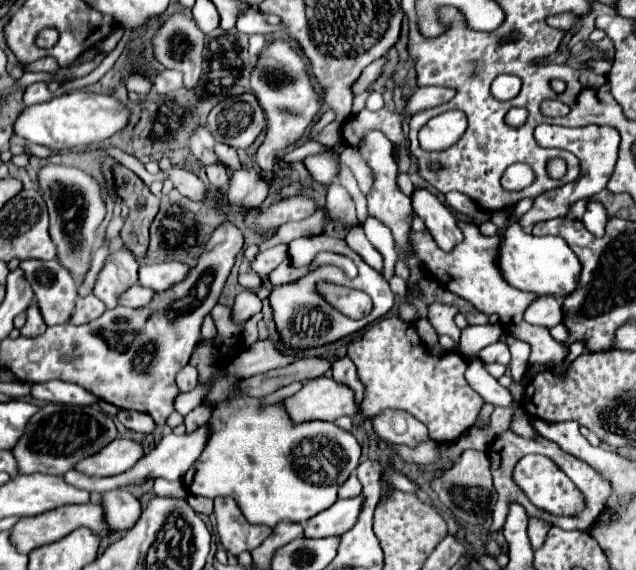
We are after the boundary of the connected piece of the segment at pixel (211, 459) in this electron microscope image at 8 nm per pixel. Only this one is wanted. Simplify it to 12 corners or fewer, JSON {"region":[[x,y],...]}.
{"region":[[244,325],[189,361],[212,435],[182,483],[250,523],[304,525],[360,463],[350,431],[292,423],[220,363]]}

